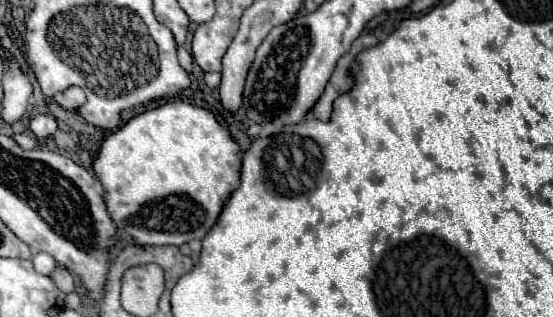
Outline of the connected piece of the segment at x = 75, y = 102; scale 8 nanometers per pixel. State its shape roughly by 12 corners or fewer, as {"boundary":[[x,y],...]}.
{"boundary":[[68,88],[54,96],[54,102],[76,112],[86,94],[82,88]]}

